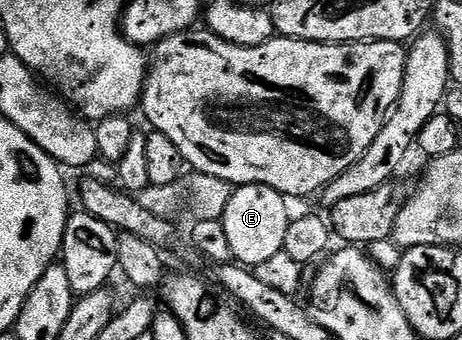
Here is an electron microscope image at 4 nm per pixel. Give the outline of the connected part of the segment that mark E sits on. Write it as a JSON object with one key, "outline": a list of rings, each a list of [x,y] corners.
{"outline":[[[242,184],[233,191],[230,202],[226,202],[222,219],[226,226],[226,238],[230,241],[232,258],[237,265],[255,270],[273,254],[283,252],[290,219],[288,204],[286,197],[270,186]]]}

